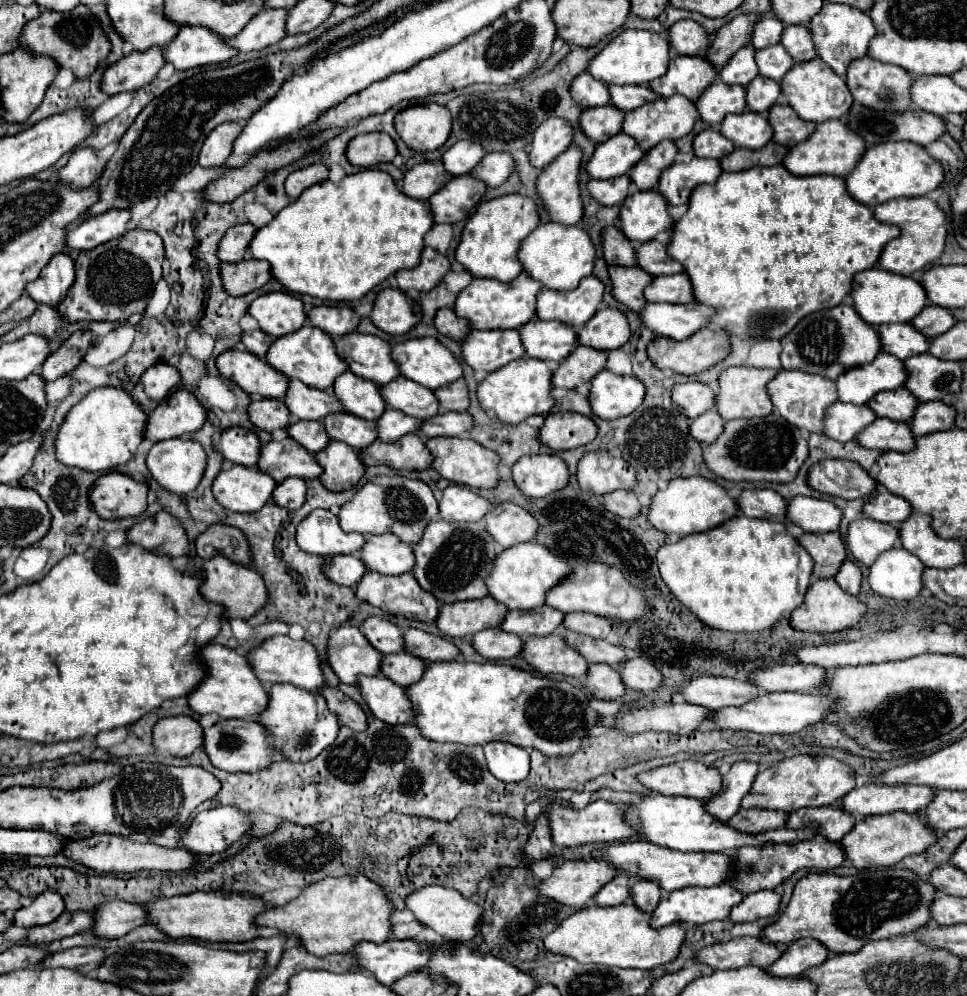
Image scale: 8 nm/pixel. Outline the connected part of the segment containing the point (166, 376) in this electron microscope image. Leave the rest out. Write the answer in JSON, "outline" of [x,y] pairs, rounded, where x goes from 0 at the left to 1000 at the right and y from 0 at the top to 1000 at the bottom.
{"outline":[[[161,365],[147,376],[145,386],[137,392],[137,398],[153,414],[157,414],[157,410],[161,410],[161,406],[172,402],[184,390],[186,390],[184,369],[180,369],[176,365]]]}

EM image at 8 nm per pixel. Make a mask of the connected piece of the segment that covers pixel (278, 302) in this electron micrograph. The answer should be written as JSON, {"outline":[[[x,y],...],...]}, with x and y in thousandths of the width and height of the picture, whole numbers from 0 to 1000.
{"outline":[[[279,293],[265,299],[259,305],[256,315],[263,317],[269,329],[283,339],[300,335],[316,323],[312,301],[298,293]]]}

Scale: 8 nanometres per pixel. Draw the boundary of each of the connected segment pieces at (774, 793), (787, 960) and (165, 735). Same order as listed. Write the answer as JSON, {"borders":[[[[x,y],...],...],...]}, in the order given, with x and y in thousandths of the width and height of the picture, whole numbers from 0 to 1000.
{"borders":[[[[819,759],[807,765],[805,773],[790,773],[782,779],[778,793],[769,799],[765,813],[774,811],[790,811],[790,813],[807,813],[807,815],[821,815],[827,811],[844,811],[844,809],[858,809],[875,799],[883,791],[881,771],[858,761],[858,759]]],[[[827,942],[821,944],[819,948],[813,950],[809,960],[794,970],[794,978],[802,982],[823,982],[827,980],[834,972],[846,970],[856,962],[856,954],[840,942]]],[[[172,719],[159,729],[159,749],[178,759],[196,759],[211,745],[211,733],[203,721]]]]}

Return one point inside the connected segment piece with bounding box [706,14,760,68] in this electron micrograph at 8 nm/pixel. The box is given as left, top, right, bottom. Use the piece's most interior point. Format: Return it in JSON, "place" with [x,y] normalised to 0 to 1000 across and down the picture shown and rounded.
{"place":[762,33]}

